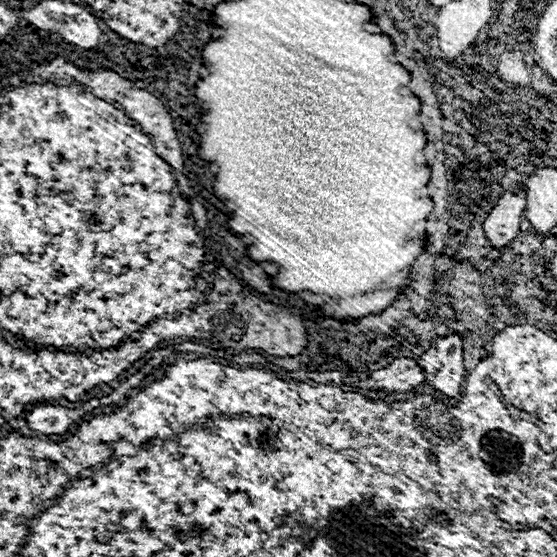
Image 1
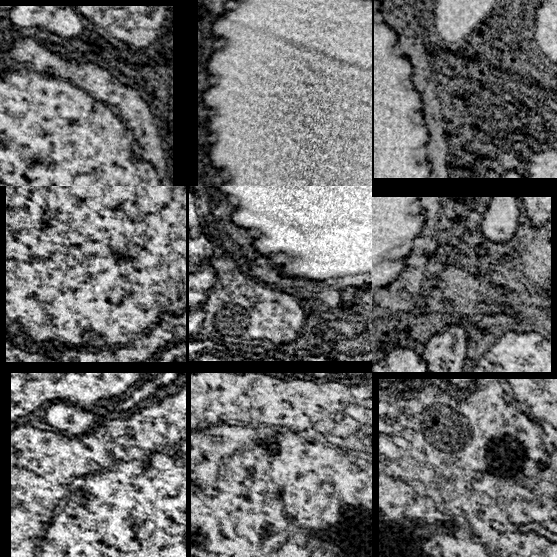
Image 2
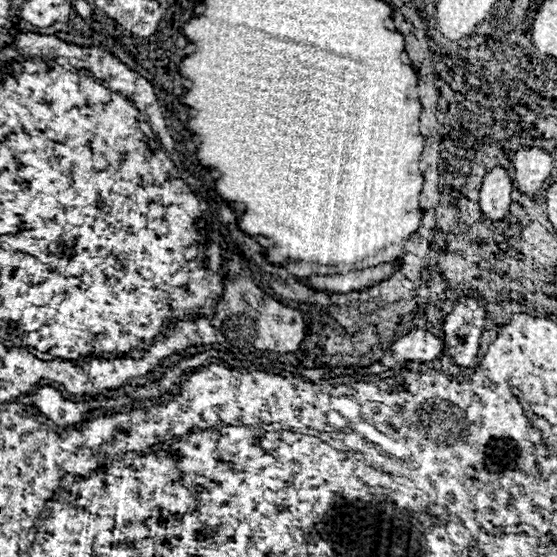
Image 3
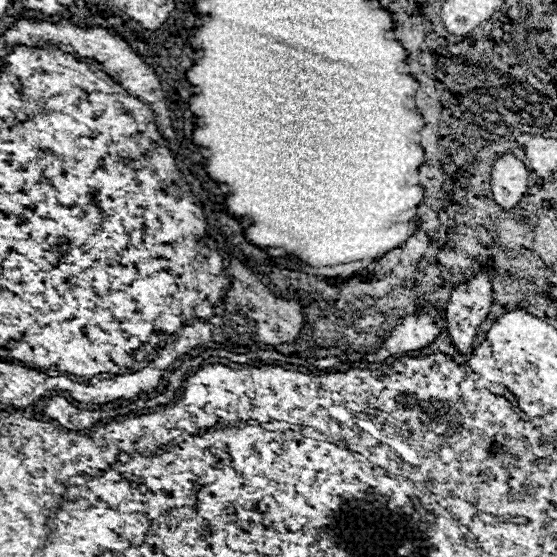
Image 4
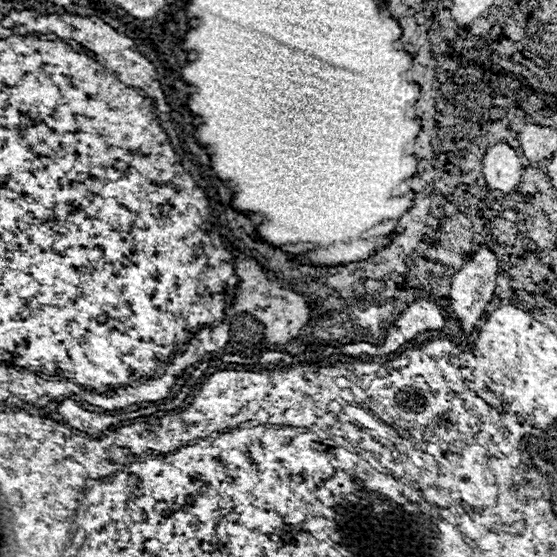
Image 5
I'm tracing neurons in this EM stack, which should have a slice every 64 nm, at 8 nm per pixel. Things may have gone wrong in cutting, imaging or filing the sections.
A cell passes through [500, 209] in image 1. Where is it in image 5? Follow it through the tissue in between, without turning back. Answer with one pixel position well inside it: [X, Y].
[502, 168]

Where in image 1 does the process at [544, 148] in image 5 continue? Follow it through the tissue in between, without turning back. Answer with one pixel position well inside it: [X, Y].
[548, 197]

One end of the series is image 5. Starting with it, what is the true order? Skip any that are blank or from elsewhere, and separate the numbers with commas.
5, 4, 3, 2, 1

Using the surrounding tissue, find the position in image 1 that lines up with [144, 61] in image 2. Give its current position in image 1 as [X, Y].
[159, 52]

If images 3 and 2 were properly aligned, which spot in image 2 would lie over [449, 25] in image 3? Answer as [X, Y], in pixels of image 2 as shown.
[451, 21]

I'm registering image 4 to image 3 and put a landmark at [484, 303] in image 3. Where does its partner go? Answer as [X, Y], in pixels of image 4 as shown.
[482, 304]

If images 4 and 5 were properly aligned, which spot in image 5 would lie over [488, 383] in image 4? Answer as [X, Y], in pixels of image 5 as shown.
[491, 388]

